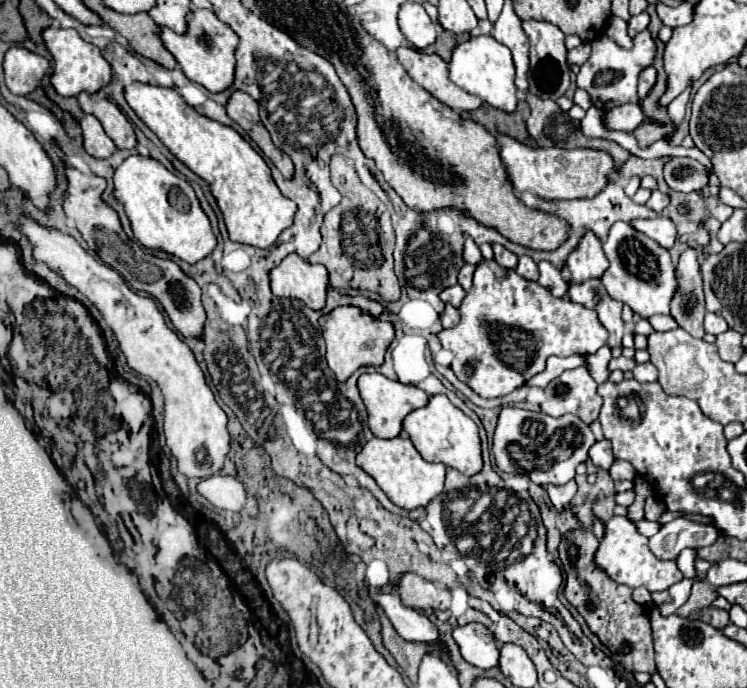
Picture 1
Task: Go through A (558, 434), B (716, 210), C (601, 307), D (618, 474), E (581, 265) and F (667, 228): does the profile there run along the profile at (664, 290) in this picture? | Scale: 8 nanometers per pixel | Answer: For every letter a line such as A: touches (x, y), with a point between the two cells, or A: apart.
A: apart
B: apart
C: touches (608, 293)
D: apart
E: touches (607, 258)
F: touches (649, 237)

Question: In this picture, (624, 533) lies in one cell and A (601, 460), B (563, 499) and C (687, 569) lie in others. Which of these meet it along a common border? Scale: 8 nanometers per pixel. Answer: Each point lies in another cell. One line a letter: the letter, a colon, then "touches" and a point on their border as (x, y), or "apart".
A: apart
B: apart
C: touches (679, 569)

